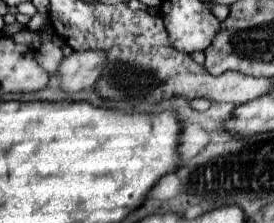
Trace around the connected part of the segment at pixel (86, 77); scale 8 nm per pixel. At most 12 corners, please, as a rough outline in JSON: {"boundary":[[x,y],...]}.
{"boundary":[[79,51],[63,59],[61,89],[89,89],[101,77],[105,51]]}

